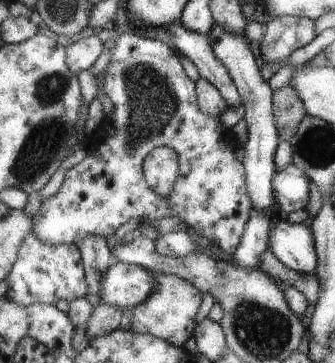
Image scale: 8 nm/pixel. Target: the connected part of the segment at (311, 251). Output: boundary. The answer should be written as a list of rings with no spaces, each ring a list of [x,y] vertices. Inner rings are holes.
[[[279,222],[270,235],[274,255],[290,269],[301,274],[316,276],[319,266],[318,250],[311,225]]]

